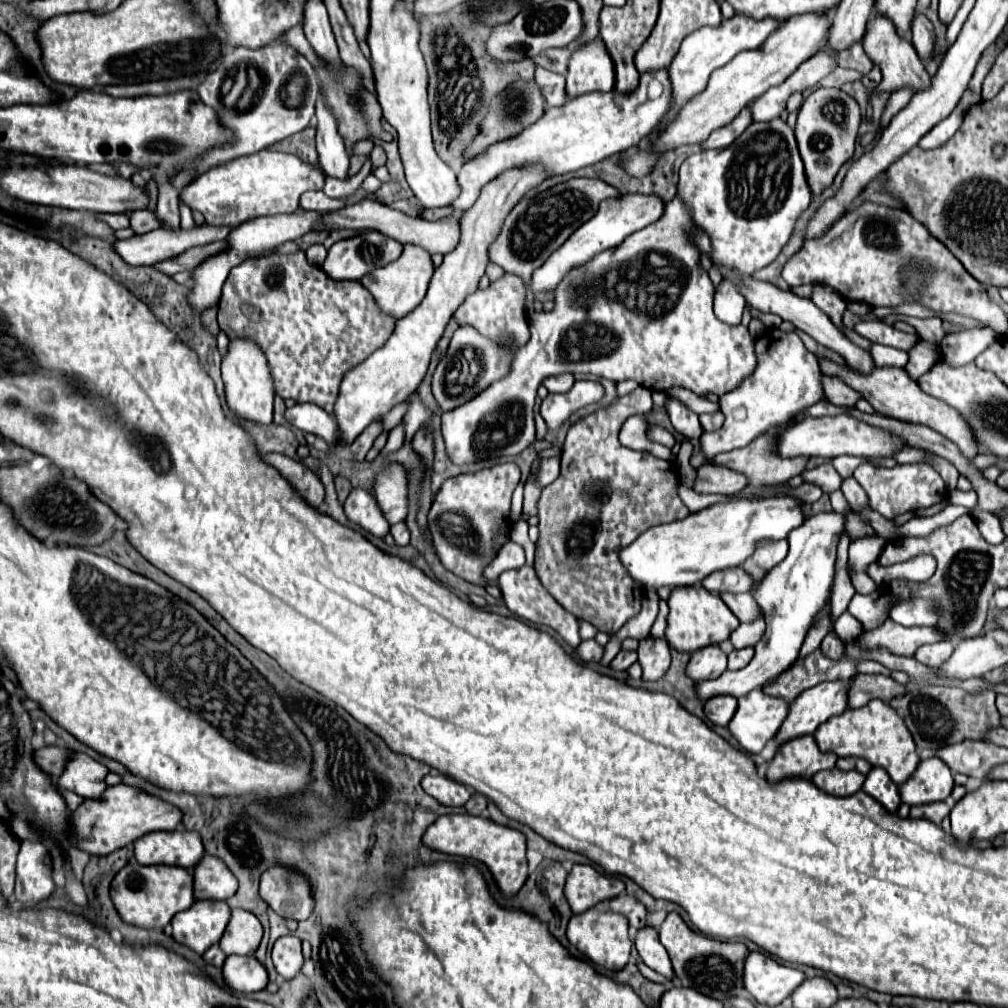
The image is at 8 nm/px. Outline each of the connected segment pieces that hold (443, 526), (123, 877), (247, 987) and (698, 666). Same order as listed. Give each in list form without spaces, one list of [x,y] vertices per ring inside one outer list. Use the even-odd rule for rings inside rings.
[[[499,463],[491,469],[461,473],[443,483],[429,509],[429,521],[435,525],[435,535],[431,535],[435,553],[451,573],[475,585],[491,585],[491,581],[483,577],[483,569],[495,557],[493,537],[497,535],[497,525],[505,521],[505,525],[511,527],[511,495],[519,479],[521,471],[515,463]]]
[[[131,861],[115,875],[111,883],[111,899],[123,921],[143,929],[163,929],[175,913],[193,905],[193,875],[187,869],[177,869],[173,865],[147,867]]]
[[[253,953],[245,957],[239,957],[239,955],[227,957],[223,965],[223,977],[227,985],[239,993],[261,991],[267,987],[267,981],[269,981],[265,965],[259,963]]]
[[[709,645],[691,655],[687,665],[687,675],[693,681],[715,679],[727,669],[727,655],[719,649],[719,645]]]

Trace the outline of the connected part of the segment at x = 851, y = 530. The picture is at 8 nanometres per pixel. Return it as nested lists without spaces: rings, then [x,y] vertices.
[[[851,513],[849,517],[847,517],[847,523],[845,523],[845,529],[847,529],[847,533],[851,535],[851,537],[857,537],[861,531],[865,531],[869,527],[869,523],[867,521],[863,521],[863,517],[861,515],[857,515],[857,513]]]

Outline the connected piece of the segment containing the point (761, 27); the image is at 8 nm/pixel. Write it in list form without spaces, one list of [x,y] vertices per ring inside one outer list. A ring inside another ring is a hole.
[[[735,13],[731,19],[721,21],[719,27],[701,27],[701,29],[693,31],[691,35],[687,35],[685,41],[681,43],[679,53],[675,55],[673,63],[669,65],[669,75],[671,75],[671,83],[673,83],[673,107],[661,121],[659,129],[665,127],[671,119],[675,119],[681,105],[685,105],[693,95],[701,93],[707,87],[709,75],[715,69],[727,65],[741,51],[751,51],[751,49],[761,47],[763,41],[769,37],[769,33],[773,29],[777,29],[777,25],[781,25],[781,23],[783,21],[749,21],[749,17],[737,17],[737,13]]]

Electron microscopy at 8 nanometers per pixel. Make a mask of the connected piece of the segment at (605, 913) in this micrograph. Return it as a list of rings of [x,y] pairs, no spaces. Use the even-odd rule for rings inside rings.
[[[595,907],[595,909],[587,909],[585,913],[571,917],[569,927],[567,927],[567,937],[593,963],[603,965],[607,969],[623,969],[629,961],[629,953],[633,947],[627,927],[629,927],[629,923],[627,923],[625,915],[613,913],[611,909],[605,909],[605,907]]]

